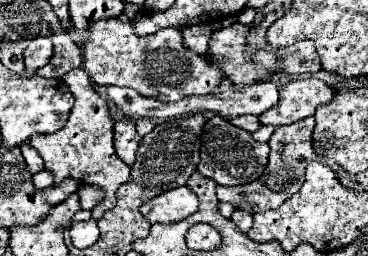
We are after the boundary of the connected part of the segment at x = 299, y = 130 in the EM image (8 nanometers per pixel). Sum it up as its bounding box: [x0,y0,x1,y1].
[216,117,320,213]

